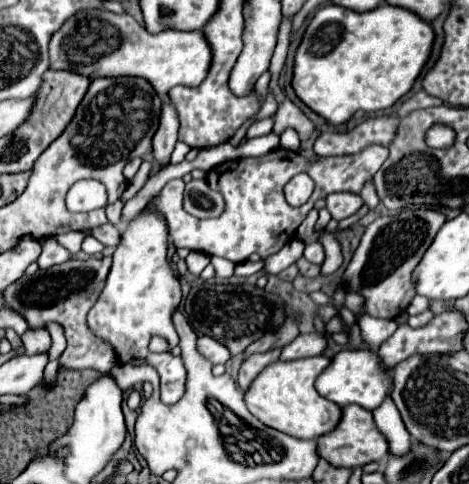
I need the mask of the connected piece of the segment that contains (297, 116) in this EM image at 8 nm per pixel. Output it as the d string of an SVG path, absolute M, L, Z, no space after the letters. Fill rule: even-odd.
M289 98L279 106L279 110L275 114L273 132L281 134L285 128L295 128L299 132L299 136L301 136L301 142L307 142L311 138L311 132L315 130L311 120Z

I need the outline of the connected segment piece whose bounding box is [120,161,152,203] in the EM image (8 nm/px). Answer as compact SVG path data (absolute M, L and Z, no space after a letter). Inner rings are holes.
M143 161L137 174L130 182L130 186L127 186L126 190L121 195L120 199L126 203L133 198L138 191L144 186L150 176L152 163L150 161Z

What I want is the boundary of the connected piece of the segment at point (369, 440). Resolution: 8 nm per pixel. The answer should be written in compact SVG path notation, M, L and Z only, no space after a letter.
M349 404L341 408L339 424L331 432L315 440L319 458L327 460L335 468L357 468L357 466L365 466L369 462L385 458L387 444L385 444L385 438L379 436L381 432L377 432L377 426L373 424L371 416L373 416L371 412L365 412L365 408L357 408L357 404Z

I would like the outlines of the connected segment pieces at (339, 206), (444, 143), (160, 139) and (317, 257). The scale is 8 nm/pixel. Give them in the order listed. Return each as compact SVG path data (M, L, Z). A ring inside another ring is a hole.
M351 192L329 194L325 198L325 202L327 202L327 210L329 210L329 214L331 214L333 220L343 220L343 218L355 214L361 208L361 204L363 204L361 196L351 194Z
M433 126L427 132L427 144L431 148L447 148L449 144L453 144L453 130L445 128L445 126Z
M165 98L163 110L161 110L161 124L153 136L153 158L157 164L169 162L169 156L171 156L175 142L177 142L177 130L179 130L177 110Z
M319 242L307 244L305 250L303 250L303 256L305 256L309 262L313 262L313 264L323 264L323 260L325 260L325 252L323 252L323 248L321 248Z

